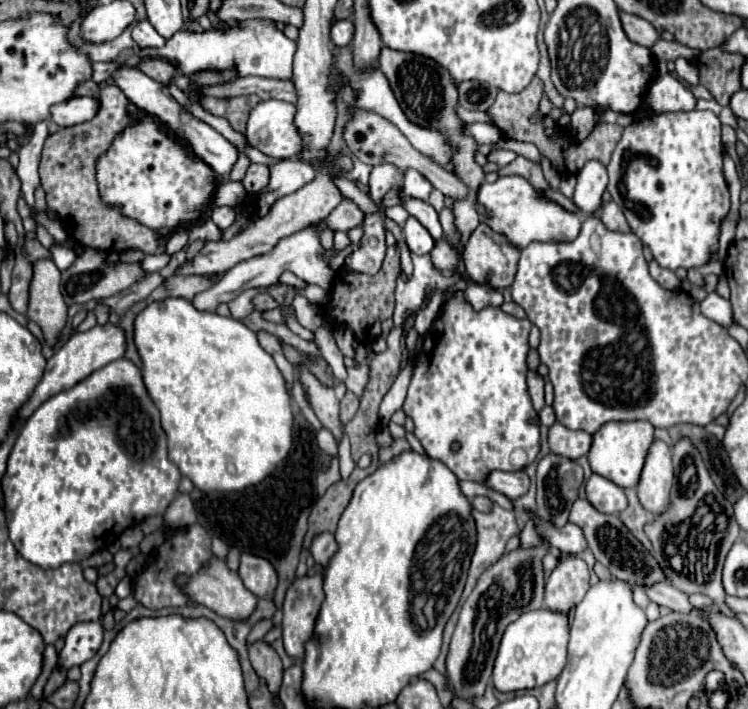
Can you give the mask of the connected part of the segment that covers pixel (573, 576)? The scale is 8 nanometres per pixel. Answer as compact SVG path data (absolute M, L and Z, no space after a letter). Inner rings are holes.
M560 559L558 567L550 575L544 593L544 607L568 613L572 605L578 605L586 595L588 567L582 559Z

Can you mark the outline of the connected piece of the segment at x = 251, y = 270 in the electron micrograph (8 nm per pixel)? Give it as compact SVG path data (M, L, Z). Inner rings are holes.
M306 227L306 229L298 231L298 233L292 233L290 237L284 237L282 241L278 241L272 251L256 255L252 259L246 259L246 261L240 261L238 265L228 269L226 275L222 275L218 283L214 283L210 289L198 293L194 297L194 301L192 301L192 305L198 311L214 311L220 303L228 303L228 301L236 299L246 289L274 285L284 271L292 271L296 277L304 279L306 283L320 285L322 289L330 291L330 285L332 285L332 279L334 279L334 271L324 263L324 249L320 249L320 241L318 241L316 229Z

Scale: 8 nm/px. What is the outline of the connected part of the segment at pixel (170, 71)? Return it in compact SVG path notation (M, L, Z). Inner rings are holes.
M152 59L152 61L142 61L138 65L138 69L142 73L146 73L148 77L152 77L154 81L162 83L162 85L172 85L174 77L176 77L176 69L170 65L170 63L164 63L164 61L158 61L158 59Z

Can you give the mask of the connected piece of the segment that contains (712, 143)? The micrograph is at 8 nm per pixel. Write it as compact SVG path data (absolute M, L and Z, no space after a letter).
M680 111L658 113L626 127L620 143L608 163L608 191L614 203L624 211L632 231L640 241L650 247L654 259L676 271L678 267L690 269L710 261L710 253L718 247L720 223L730 209L730 193L722 173L722 141L720 121L710 111Z

